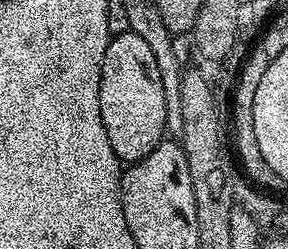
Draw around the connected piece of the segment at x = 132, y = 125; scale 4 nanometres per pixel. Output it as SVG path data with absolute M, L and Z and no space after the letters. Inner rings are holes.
M130 30L113 36L104 53L100 77L100 117L116 157L126 165L148 157L148 153L152 153L167 134L164 86L161 85L156 59L147 42Z

